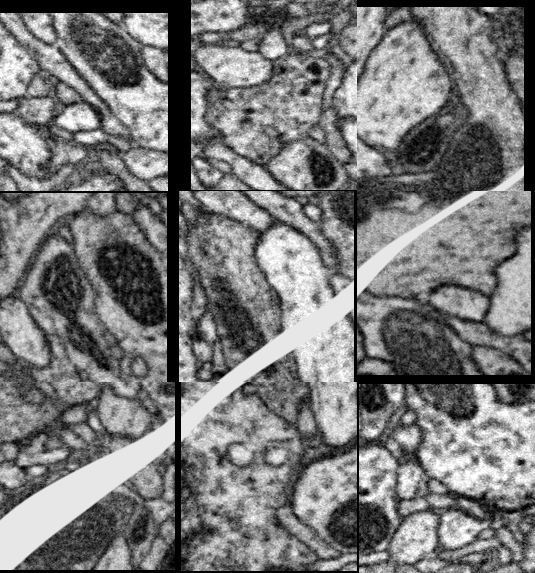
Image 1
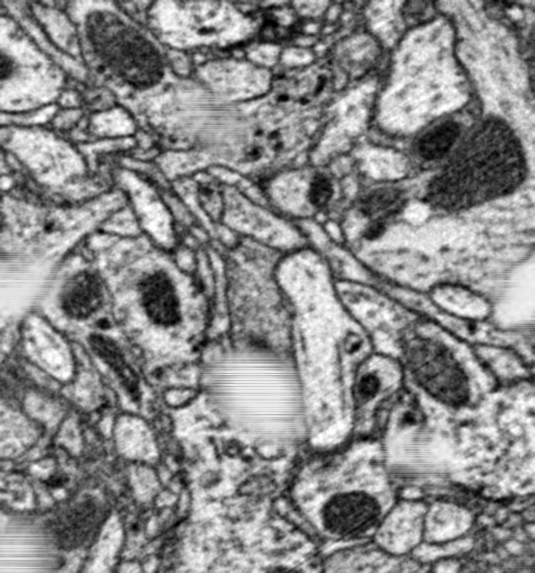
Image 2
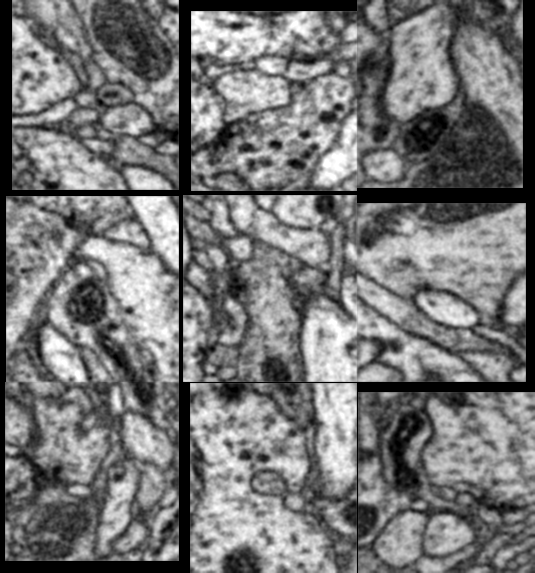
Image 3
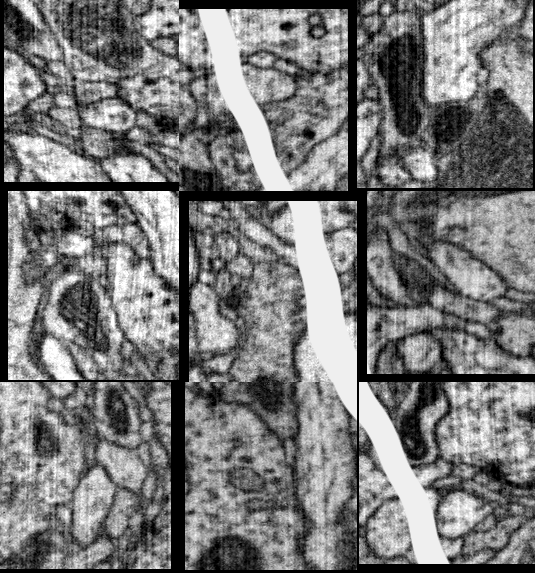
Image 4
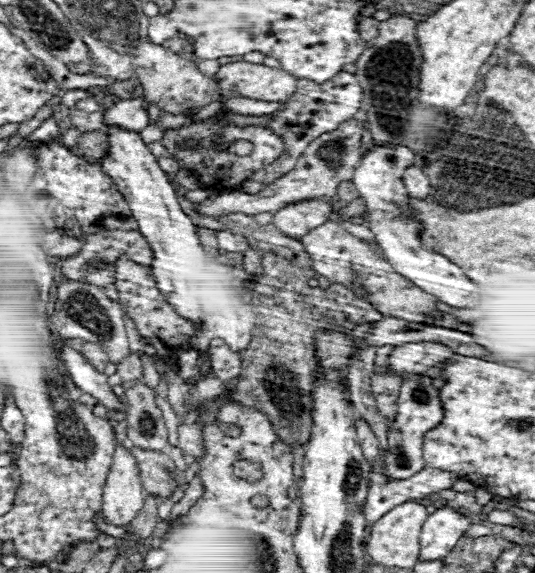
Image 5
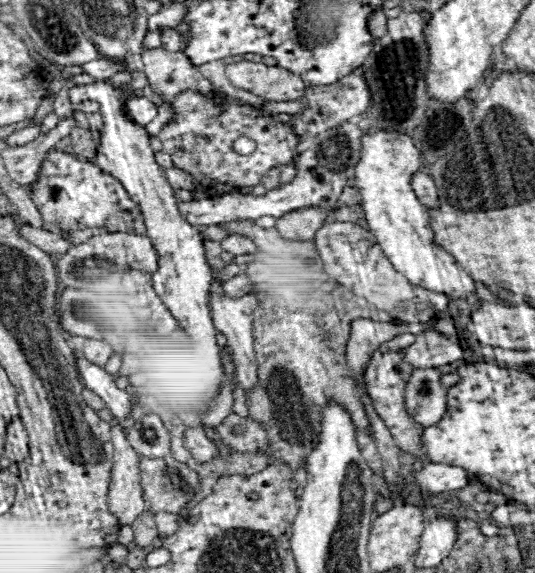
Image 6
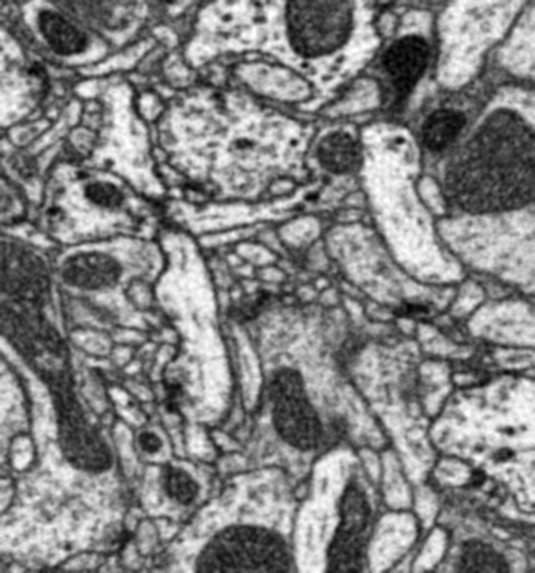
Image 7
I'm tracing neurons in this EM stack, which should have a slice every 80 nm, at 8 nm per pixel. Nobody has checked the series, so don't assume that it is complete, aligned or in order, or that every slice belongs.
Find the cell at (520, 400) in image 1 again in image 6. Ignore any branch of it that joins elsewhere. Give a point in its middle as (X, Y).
(521, 327)

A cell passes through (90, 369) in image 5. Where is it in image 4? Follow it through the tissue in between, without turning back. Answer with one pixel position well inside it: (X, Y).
(53, 358)

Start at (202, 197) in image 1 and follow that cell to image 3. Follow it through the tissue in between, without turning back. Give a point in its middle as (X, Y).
(309, 245)

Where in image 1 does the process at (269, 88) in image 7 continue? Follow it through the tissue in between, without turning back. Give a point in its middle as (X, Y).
(228, 67)

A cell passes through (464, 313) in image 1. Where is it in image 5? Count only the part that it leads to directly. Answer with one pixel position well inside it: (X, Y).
(379, 177)

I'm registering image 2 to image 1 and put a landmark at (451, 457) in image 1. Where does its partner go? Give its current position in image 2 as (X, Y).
(442, 445)

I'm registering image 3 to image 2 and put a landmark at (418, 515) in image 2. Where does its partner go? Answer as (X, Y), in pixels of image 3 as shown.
(419, 524)

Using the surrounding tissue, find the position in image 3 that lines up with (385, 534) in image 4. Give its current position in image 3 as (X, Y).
(394, 548)

